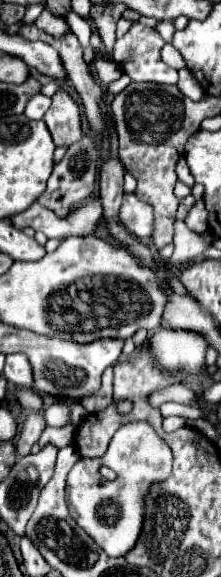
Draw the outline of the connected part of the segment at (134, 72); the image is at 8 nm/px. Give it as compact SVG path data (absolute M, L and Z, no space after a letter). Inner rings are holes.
M135 23L121 39L117 39L113 57L133 81L175 85L175 69L169 69L161 61L161 47L163 39L153 27Z

